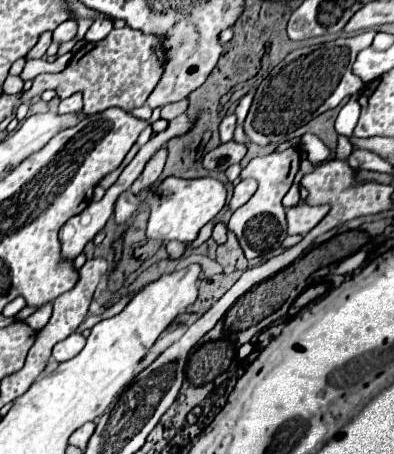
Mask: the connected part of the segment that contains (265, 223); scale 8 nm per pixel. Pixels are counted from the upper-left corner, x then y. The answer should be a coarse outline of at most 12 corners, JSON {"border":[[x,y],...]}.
{"border":[[298,149],[254,157],[240,179],[258,189],[228,229],[248,259],[286,237],[282,197],[298,171]]}

